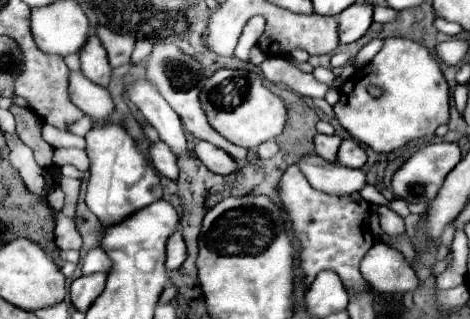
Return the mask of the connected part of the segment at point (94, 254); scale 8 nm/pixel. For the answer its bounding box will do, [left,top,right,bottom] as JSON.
[83,246,111,274]

